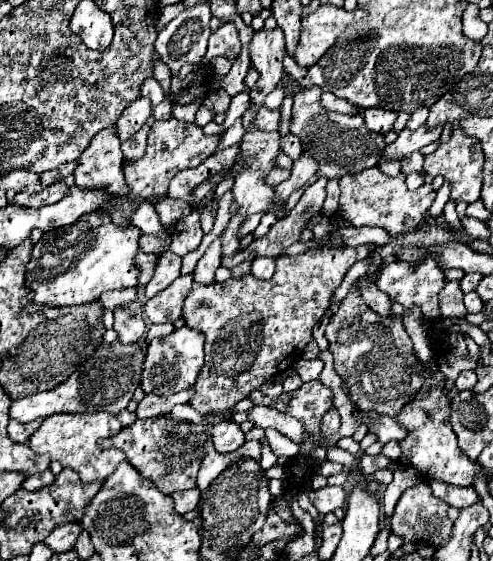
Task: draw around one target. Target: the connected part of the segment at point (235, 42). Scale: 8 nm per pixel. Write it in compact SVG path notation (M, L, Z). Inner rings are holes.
M225 24L209 36L207 54L200 63L199 72L204 72L203 64L207 64L213 56L225 56L227 60L233 62L239 54L241 54L241 40L239 40L237 28L233 24Z

